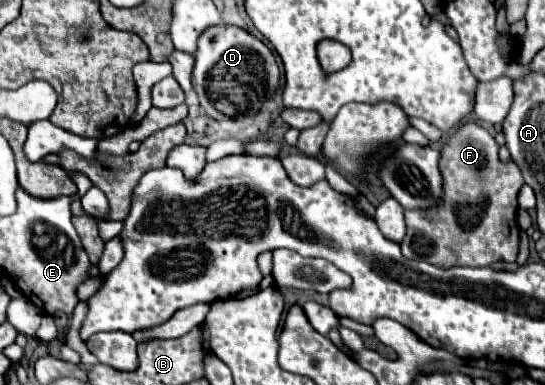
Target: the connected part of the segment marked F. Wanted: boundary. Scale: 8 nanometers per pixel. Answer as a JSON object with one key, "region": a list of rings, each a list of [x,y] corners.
{"region":[[[475,121],[463,123],[457,131],[449,133],[441,151],[441,173],[445,179],[445,203],[435,211],[407,211],[407,235],[401,241],[401,251],[407,259],[423,259],[435,267],[449,269],[455,265],[461,267],[489,267],[497,261],[513,263],[519,249],[519,227],[515,221],[517,213],[517,193],[523,187],[523,177],[519,167],[509,161],[501,163],[497,157],[499,145],[495,139]]]}

